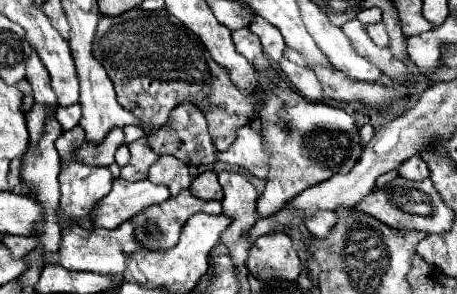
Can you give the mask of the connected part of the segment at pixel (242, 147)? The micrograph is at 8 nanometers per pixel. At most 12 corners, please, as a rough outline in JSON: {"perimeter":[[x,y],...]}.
{"perimeter":[[259,123],[241,127],[217,161],[265,179]]}

